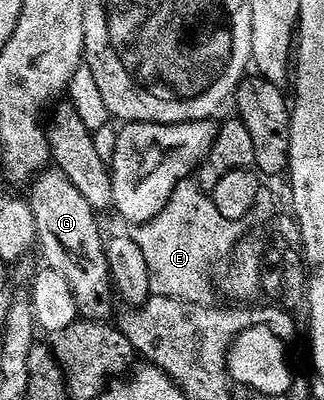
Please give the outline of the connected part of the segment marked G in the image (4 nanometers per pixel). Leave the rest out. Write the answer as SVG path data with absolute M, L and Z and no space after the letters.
M58 170L41 171L31 180L31 187L32 192L27 192L26 198L32 207L36 226L35 242L38 247L40 243L43 262L66 277L74 293L79 318L107 320L112 307L104 299L113 298L114 286L104 252L106 239L103 234L100 236L100 225L96 221L97 212L92 210L90 201L86 201L86 197L74 189L70 177Z

